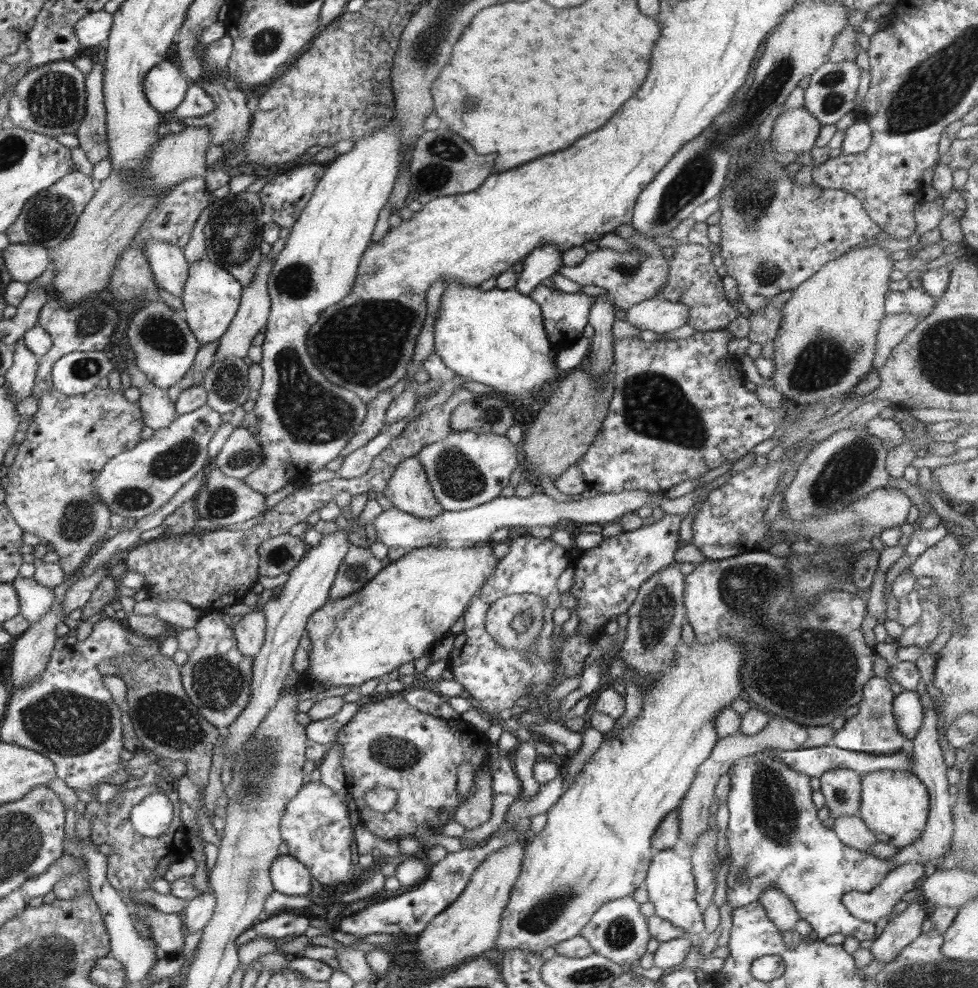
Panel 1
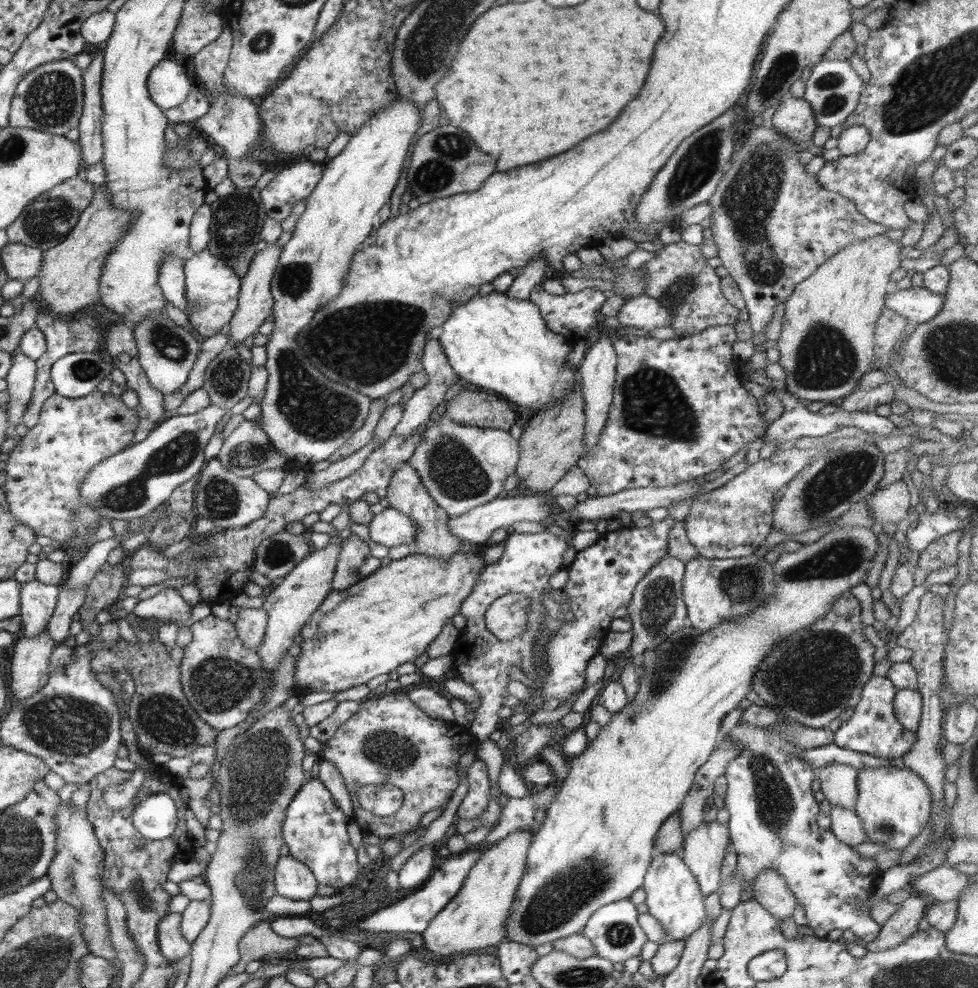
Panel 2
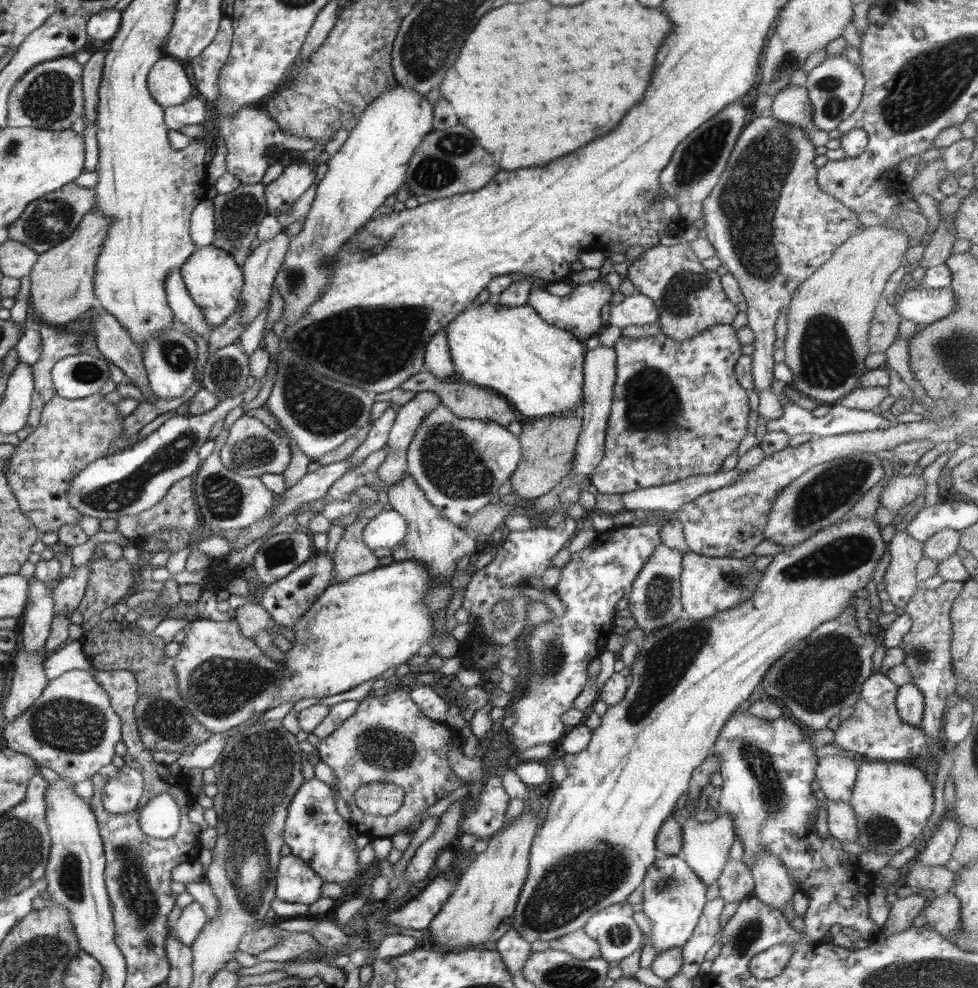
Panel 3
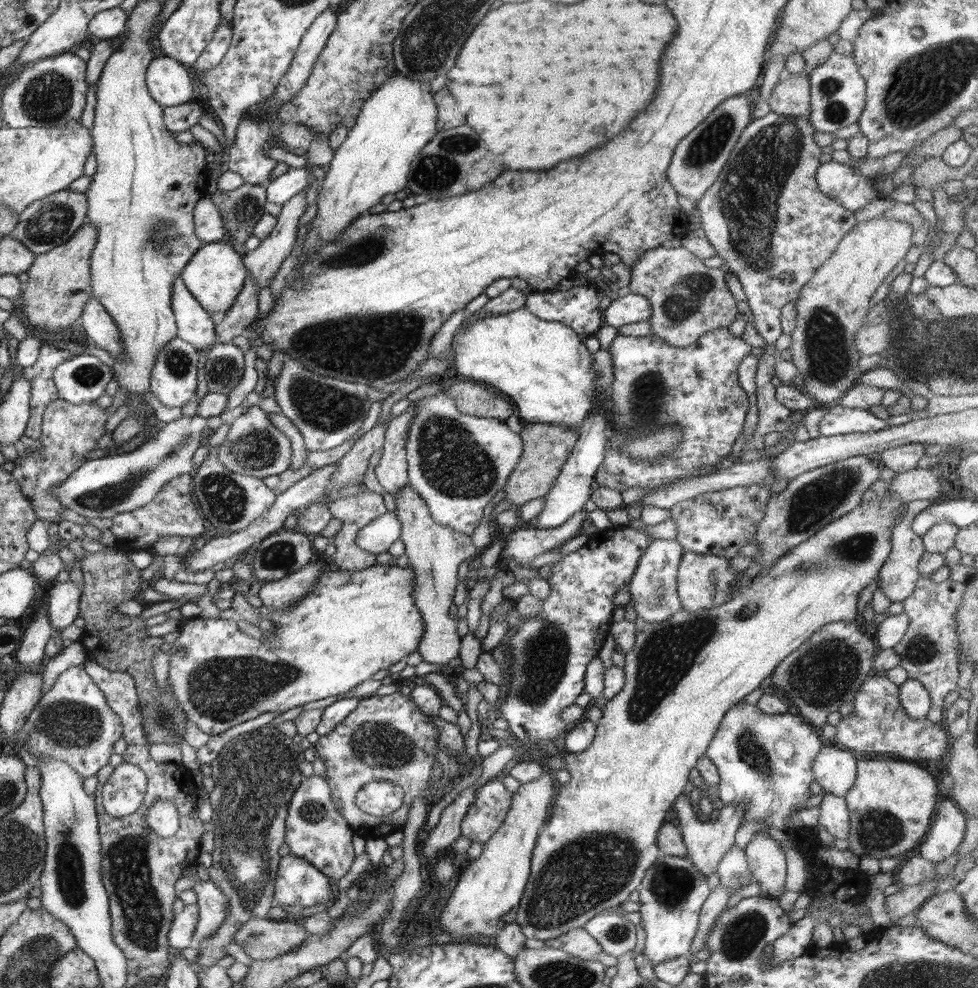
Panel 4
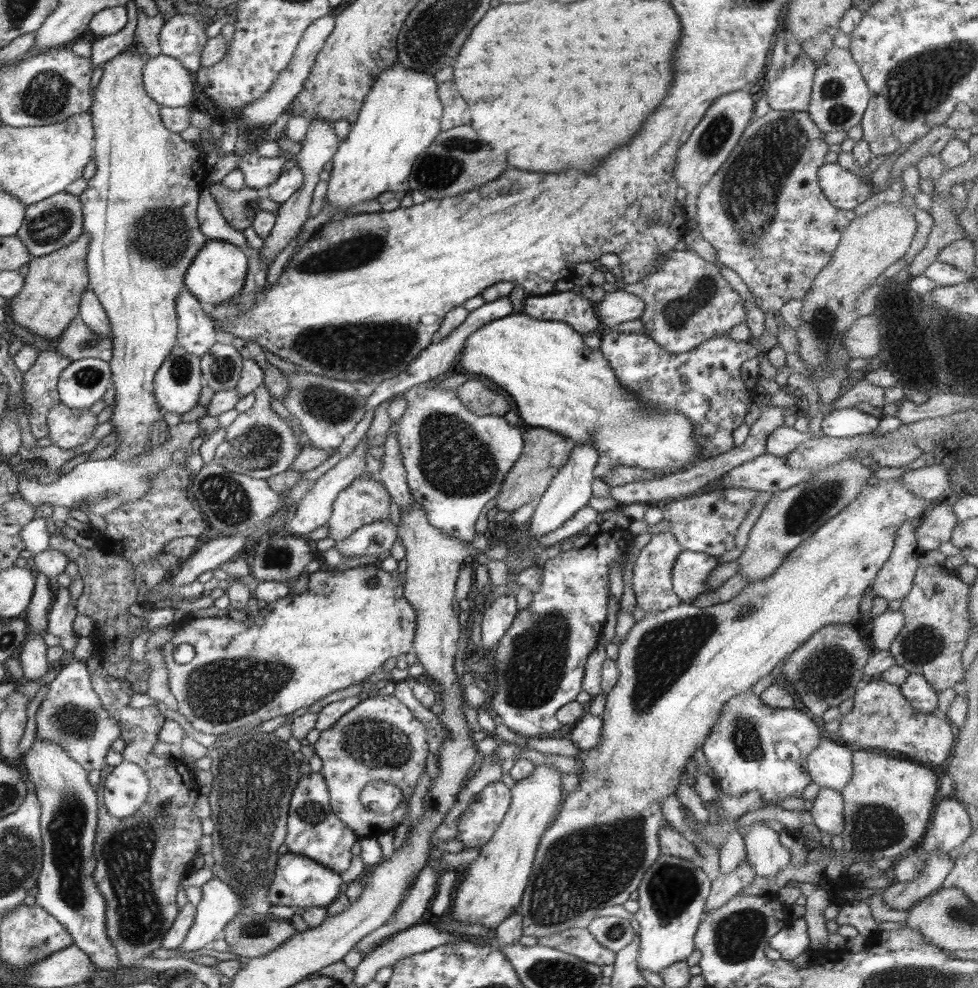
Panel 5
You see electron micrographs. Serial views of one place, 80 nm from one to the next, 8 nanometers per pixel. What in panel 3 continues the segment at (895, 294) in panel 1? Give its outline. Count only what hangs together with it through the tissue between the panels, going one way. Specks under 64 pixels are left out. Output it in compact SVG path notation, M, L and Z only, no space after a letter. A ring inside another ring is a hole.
M924 286L908 289L904 294L898 297L895 302L897 311L902 318L913 320L916 324L932 324L945 316L948 316L952 311L957 311L954 291L950 287L934 289Z

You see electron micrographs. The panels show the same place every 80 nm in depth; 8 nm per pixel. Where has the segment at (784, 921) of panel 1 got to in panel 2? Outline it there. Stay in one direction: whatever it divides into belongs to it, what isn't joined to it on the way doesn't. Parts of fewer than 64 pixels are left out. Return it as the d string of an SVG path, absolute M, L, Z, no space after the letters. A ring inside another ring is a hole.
M773 868L758 873L753 882L753 891L753 899L780 921L790 918L796 910L797 900L783 876Z

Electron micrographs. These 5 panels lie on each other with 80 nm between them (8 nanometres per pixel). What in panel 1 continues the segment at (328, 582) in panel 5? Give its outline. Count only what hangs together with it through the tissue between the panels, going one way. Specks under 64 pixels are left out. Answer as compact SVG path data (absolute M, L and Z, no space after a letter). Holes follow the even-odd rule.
M448 545L446 547L424 547L407 550L407 554L402 556L398 561L390 563L386 567L384 566L384 569L378 572L378 575L370 583L366 584L366 587L358 589L358 592L352 593L352 595L340 597L332 601L328 600L328 603L324 604L324 607L317 612L314 612L308 620L305 634L308 634L311 641L311 652L309 653L310 669L301 675L300 681L306 683L321 682L326 683L328 686L355 686L358 688L364 682L368 682L368 680L374 680L374 678L388 675L393 670L396 670L396 668L398 669L402 664L406 664L406 662L412 662L416 658L429 655L435 643L447 636L454 623L458 622L458 619L468 609L470 601L480 593L480 589L488 581L488 577L492 576L492 573L496 571L499 560L494 556L492 549L490 546L479 545L454 549L452 545ZM218 611L202 616L194 629L199 642L189 652L188 661L179 667L181 681L188 699L198 708L199 714L224 731L246 710L250 700L253 658L238 651L233 630Z

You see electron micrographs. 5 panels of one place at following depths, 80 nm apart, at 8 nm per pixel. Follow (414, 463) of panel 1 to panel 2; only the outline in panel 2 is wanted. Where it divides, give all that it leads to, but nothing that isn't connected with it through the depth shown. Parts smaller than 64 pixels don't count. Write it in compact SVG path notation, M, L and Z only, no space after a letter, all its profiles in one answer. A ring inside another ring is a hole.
M403 462L395 470L385 497L388 499L390 507L409 516L417 526L417 535L415 536L415 544L412 546L412 552L422 554L422 556L430 556L430 558L438 558L438 560L450 560L456 552L466 550L463 540L459 540L449 531L447 525L449 514L435 503L418 471L415 471L410 463Z

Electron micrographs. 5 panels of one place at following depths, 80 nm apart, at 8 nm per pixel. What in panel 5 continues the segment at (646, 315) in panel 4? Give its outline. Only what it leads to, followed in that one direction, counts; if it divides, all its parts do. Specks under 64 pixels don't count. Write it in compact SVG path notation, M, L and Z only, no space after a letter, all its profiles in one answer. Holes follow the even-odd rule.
M624 290L606 293L604 299L595 305L599 319L605 326L615 329L622 322L640 319L646 308L640 297Z

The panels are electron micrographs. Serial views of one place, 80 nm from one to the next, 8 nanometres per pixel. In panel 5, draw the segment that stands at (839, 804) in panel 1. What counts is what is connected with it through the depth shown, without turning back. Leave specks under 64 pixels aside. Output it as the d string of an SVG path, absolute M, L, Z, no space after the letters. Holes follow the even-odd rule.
M823 734L818 746L807 756L805 768L811 782L842 792L853 775L853 751L853 747Z

